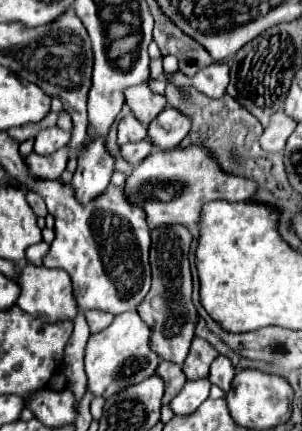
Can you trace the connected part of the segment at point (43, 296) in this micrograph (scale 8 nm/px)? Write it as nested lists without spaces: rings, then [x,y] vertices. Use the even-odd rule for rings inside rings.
[[[26,263],[20,269],[20,275],[16,277],[16,283],[20,287],[20,297],[16,301],[18,307],[22,307],[26,313],[52,323],[58,319],[74,319],[78,313],[78,305],[74,303],[74,295],[72,295],[72,287],[70,287],[70,277],[66,275],[66,271],[60,269],[48,269],[44,265],[34,265],[34,263]]]

